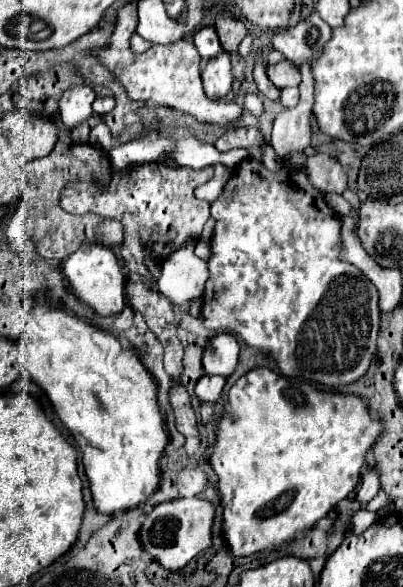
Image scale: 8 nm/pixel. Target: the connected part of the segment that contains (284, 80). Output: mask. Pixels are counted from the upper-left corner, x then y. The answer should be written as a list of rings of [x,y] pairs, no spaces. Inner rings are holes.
[[[285,59],[277,65],[269,65],[267,67],[267,75],[271,79],[271,83],[277,87],[277,89],[285,89],[285,87],[297,87],[299,81],[301,81],[301,75],[299,75],[299,69],[297,67],[291,67],[291,63]]]

